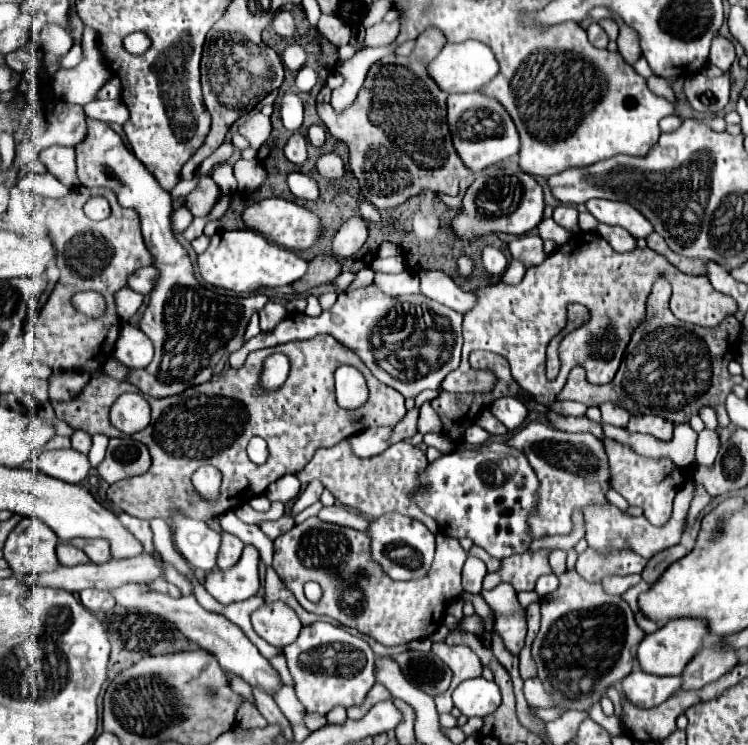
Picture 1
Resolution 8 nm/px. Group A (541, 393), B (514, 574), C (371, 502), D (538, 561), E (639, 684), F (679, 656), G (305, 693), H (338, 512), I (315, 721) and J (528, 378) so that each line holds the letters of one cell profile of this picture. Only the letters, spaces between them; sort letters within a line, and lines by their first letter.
A J
B D
C
E
F
G
H
I

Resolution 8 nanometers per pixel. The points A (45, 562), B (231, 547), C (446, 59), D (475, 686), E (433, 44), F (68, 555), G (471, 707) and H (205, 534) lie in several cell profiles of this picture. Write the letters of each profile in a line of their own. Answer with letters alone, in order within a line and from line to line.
A
B
C
D G
E
F
H

